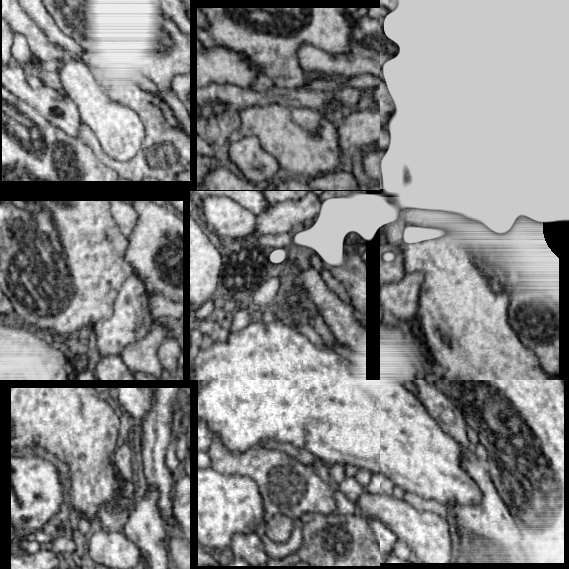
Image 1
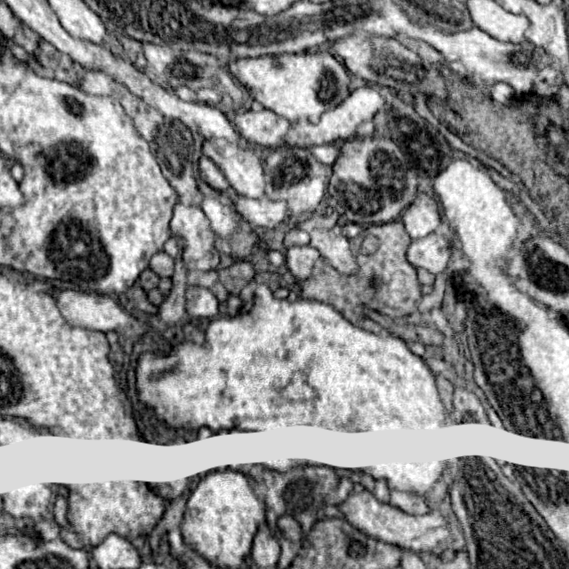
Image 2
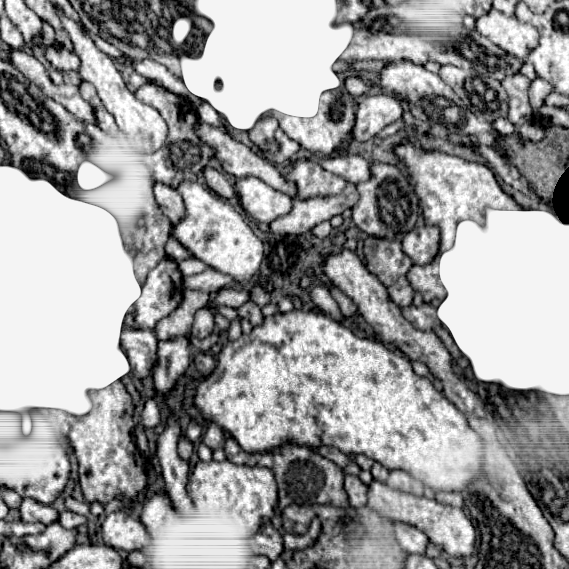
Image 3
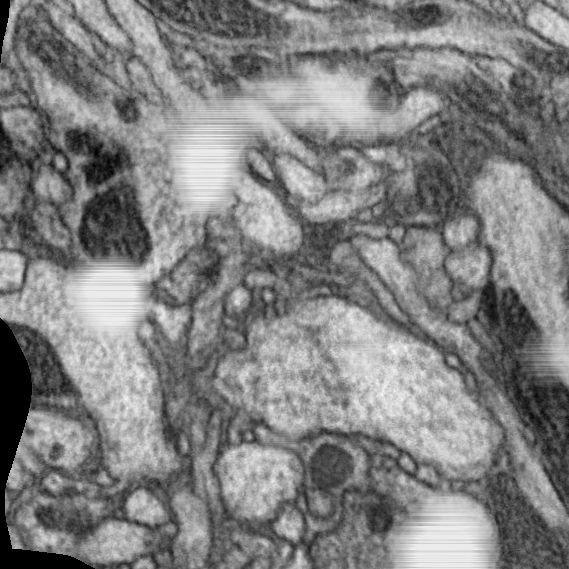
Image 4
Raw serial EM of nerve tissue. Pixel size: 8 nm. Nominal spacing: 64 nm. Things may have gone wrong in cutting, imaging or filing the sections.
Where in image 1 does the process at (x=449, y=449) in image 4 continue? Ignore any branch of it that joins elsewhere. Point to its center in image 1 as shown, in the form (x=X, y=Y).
(x=290, y=382)

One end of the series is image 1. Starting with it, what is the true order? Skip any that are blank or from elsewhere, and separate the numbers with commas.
1, 3, 4, 2

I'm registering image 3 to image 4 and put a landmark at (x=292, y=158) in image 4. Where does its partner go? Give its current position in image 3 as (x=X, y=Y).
(x=248, y=175)

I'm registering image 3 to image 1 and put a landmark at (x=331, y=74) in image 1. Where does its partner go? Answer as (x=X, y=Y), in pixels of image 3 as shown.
(x=353, y=56)

